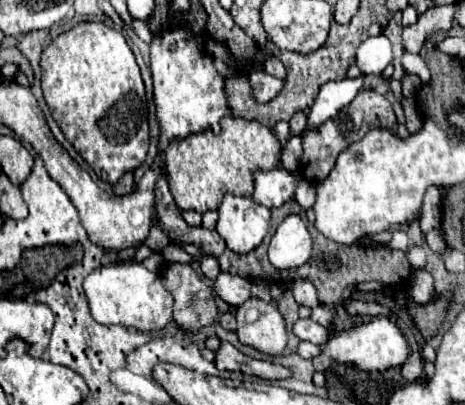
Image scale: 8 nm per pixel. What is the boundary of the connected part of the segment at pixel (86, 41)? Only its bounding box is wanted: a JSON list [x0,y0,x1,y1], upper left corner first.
[40,23,148,185]

